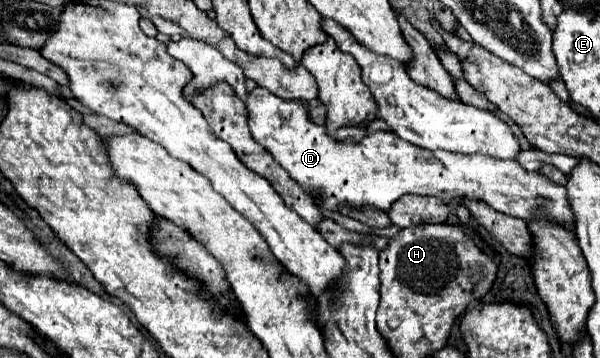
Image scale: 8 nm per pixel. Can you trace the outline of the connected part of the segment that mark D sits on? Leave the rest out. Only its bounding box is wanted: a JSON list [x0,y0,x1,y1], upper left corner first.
[248,87,574,229]

